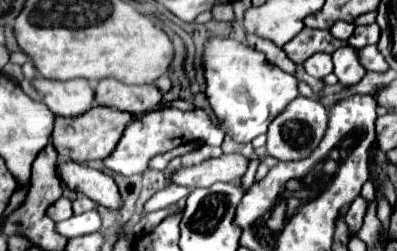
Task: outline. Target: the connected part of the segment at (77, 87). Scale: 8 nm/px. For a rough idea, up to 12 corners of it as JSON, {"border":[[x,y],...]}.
{"border":[[33,79],[43,103],[61,117],[93,107],[85,79]]}

